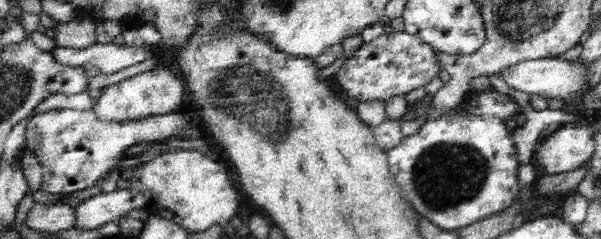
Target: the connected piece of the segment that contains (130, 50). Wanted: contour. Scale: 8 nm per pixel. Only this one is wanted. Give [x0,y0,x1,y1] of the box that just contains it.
[50,43,149,74]

